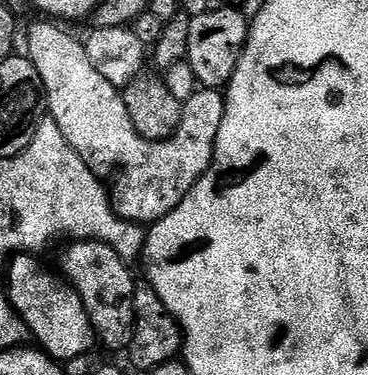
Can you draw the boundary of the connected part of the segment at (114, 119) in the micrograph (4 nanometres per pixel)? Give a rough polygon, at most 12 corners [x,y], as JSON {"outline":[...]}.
{"outline":[[29,25],[26,58],[120,219],[157,223],[211,165],[224,95],[142,138],[84,43]]}

